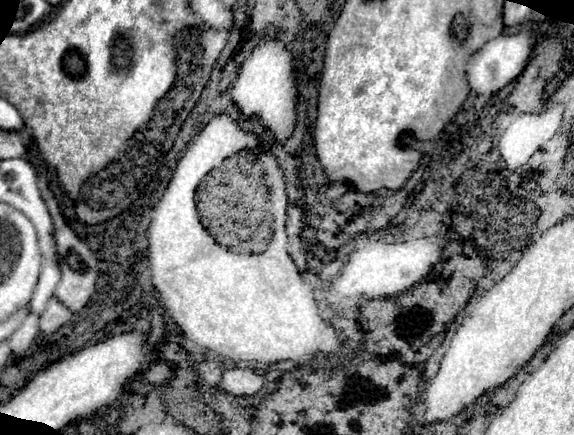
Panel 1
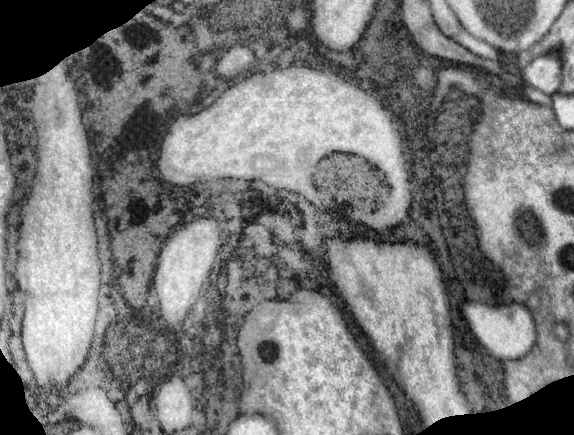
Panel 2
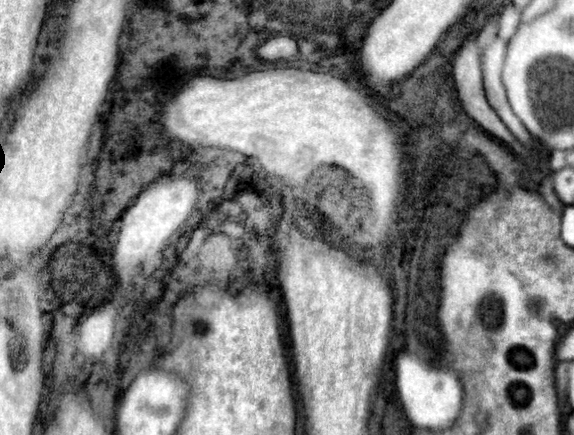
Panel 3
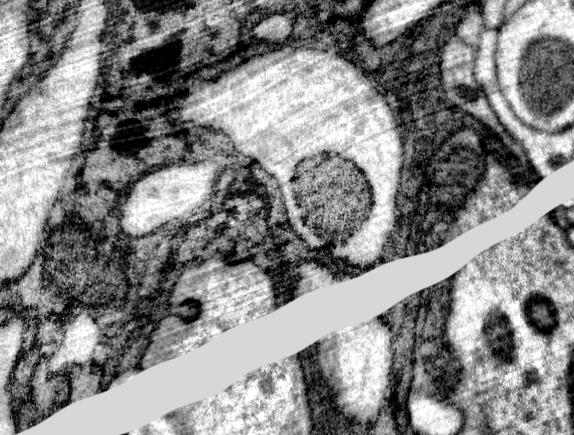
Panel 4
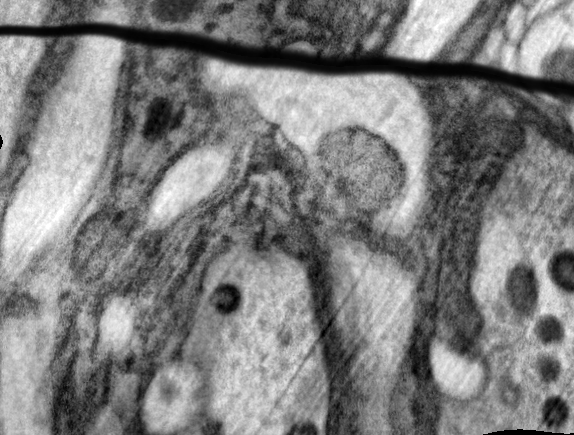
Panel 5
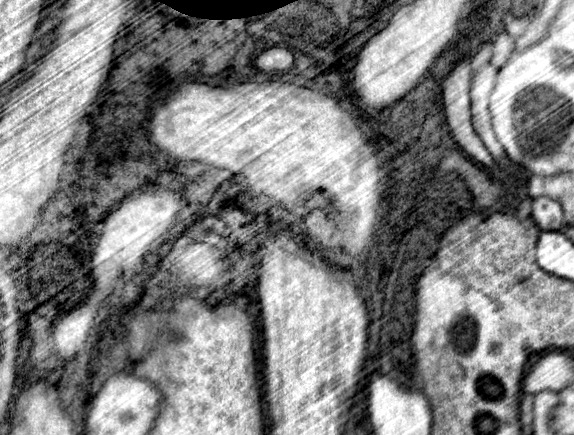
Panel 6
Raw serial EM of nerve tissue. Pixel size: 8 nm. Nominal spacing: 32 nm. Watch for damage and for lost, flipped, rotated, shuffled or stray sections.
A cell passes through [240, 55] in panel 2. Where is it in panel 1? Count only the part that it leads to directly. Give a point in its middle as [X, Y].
[237, 380]

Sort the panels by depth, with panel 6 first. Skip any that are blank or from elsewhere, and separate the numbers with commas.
6, 3, 2, 5, 4, 1

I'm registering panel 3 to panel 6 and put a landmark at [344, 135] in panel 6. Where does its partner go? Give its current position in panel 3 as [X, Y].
[354, 113]

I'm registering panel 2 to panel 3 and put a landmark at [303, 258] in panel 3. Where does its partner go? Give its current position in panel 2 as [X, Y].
[339, 249]

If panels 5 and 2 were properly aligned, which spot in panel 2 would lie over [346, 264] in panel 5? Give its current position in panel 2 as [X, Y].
[362, 277]

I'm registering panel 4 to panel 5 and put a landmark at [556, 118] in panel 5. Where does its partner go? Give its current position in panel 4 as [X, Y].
[520, 149]

